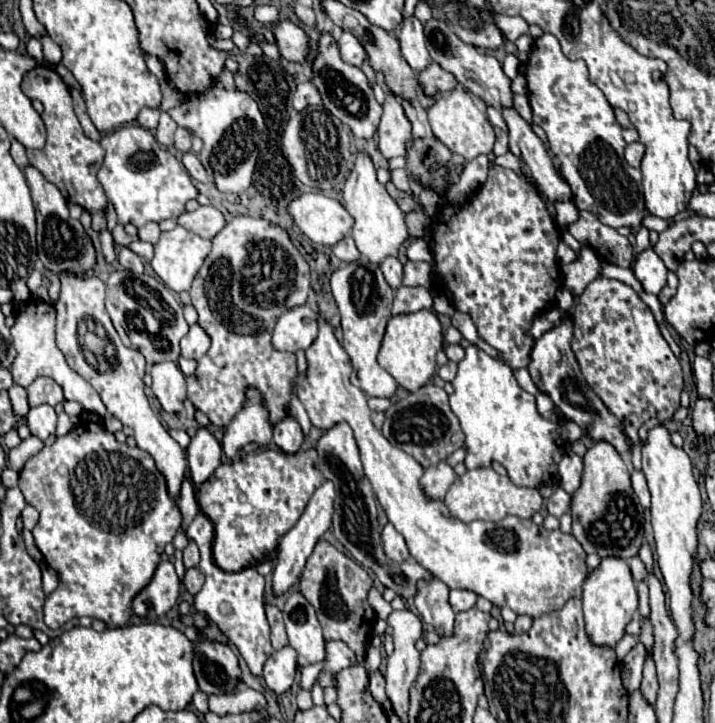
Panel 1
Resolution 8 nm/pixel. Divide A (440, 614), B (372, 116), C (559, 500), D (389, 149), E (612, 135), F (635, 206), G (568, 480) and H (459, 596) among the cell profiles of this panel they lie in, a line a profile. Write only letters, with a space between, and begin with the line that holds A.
A
B
C
D
E F
G
H

